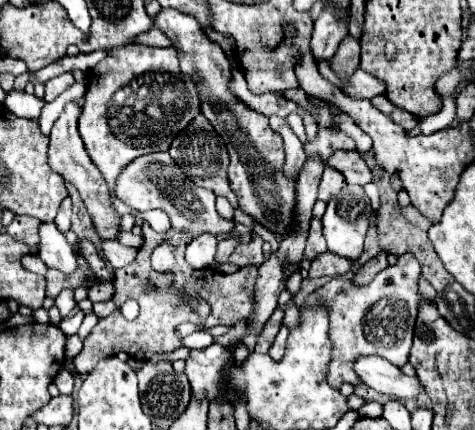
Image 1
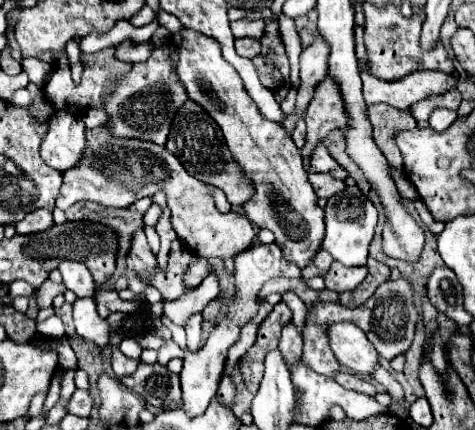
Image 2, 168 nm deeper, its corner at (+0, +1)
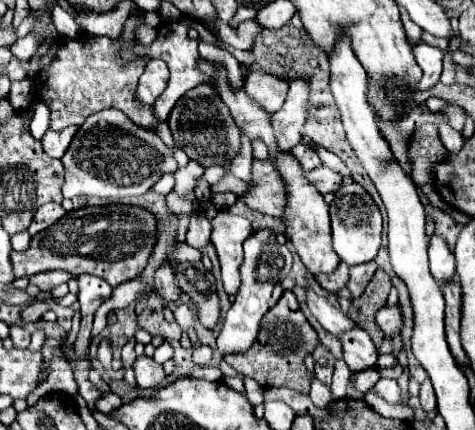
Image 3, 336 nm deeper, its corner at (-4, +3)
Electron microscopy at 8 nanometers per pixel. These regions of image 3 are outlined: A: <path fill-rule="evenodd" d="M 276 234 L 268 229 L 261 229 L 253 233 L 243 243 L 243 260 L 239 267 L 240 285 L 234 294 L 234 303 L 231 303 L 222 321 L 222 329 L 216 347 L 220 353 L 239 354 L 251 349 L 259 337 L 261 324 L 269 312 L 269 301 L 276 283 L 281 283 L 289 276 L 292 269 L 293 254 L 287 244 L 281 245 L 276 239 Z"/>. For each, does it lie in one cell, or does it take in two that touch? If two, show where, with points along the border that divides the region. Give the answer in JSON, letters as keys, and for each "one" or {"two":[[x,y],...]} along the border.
{"A":"one"}

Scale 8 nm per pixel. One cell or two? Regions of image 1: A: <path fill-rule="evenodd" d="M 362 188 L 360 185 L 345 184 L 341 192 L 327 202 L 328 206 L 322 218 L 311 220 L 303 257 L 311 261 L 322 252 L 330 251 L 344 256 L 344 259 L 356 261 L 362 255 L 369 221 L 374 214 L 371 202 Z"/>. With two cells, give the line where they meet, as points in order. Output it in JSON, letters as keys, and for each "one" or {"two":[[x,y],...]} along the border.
{"A":{"two":[[321,218],[323,237],[328,250]]}}

